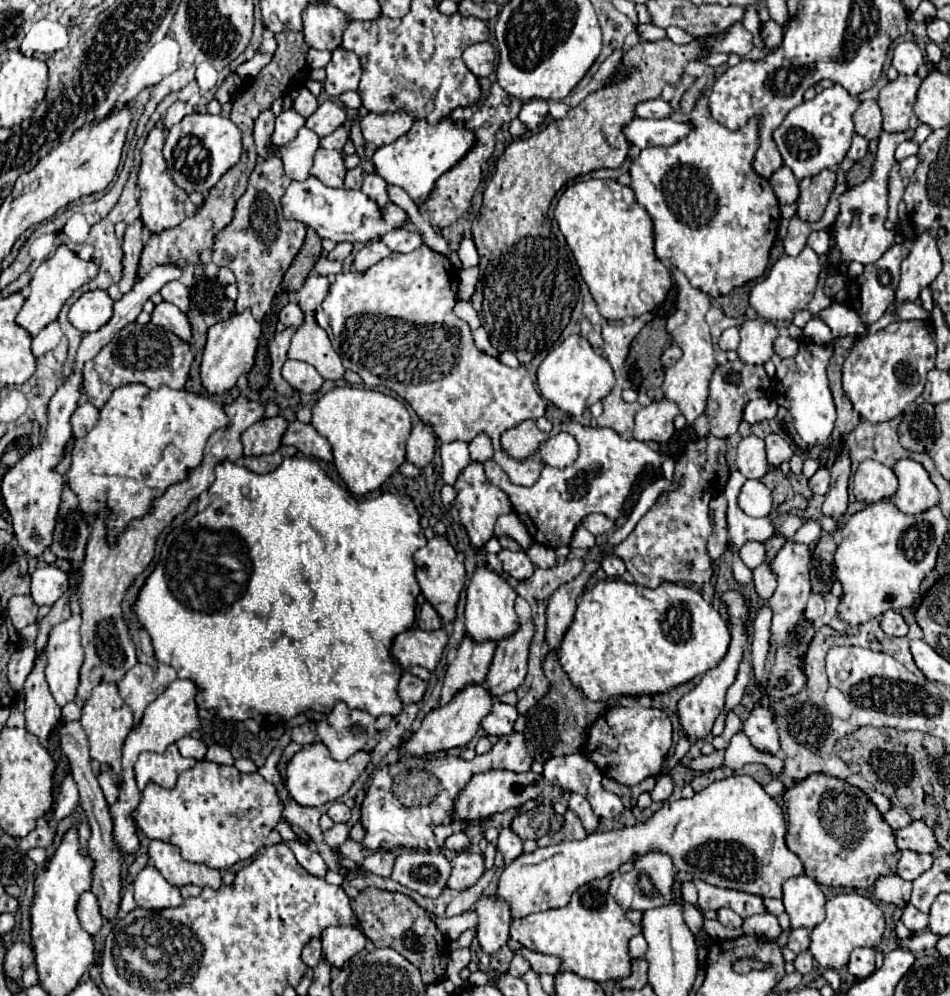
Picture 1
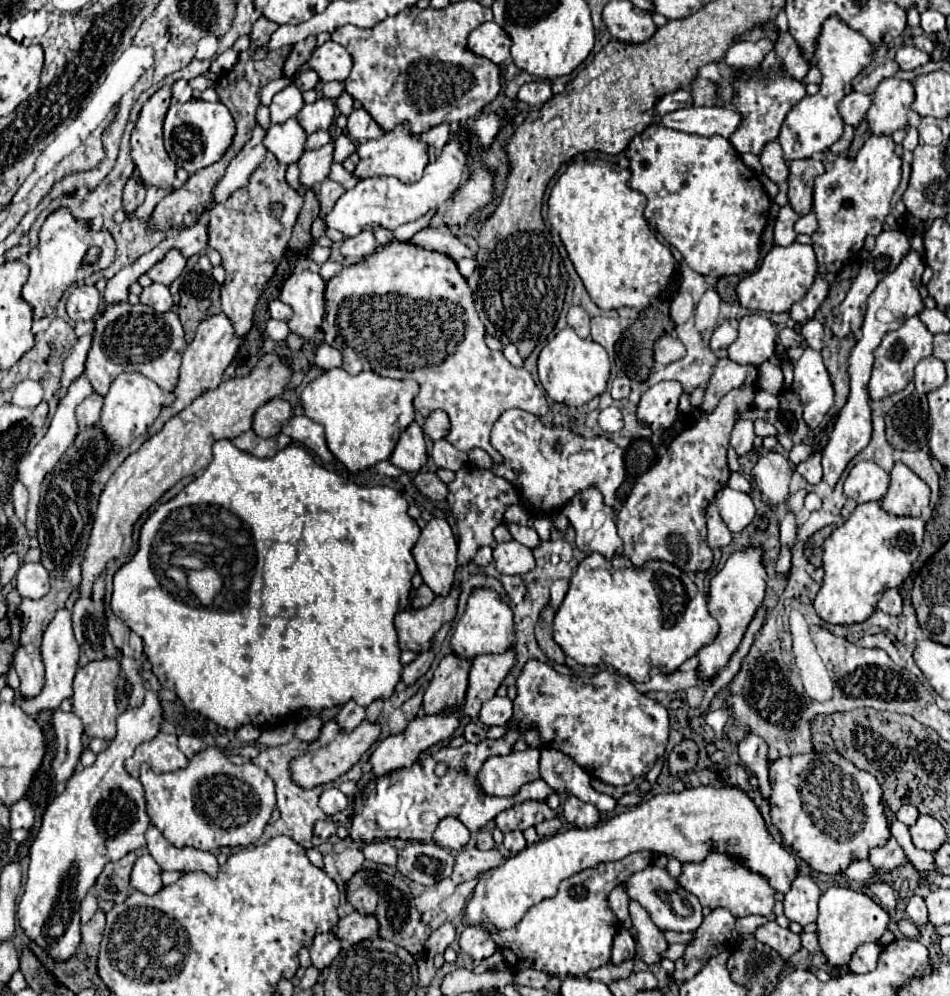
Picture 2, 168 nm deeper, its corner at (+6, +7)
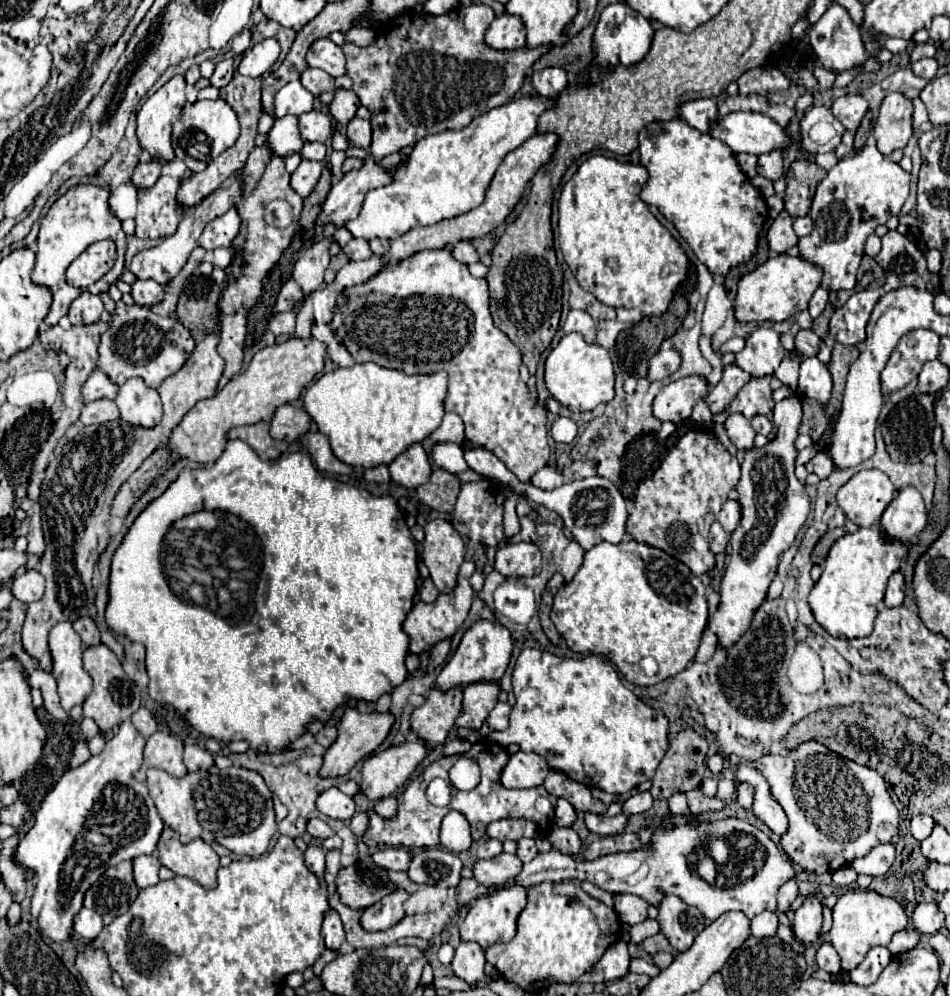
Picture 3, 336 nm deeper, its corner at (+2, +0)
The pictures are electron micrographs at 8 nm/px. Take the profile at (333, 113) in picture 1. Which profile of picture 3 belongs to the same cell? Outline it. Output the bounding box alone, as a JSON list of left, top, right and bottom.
[299,111,333,141]

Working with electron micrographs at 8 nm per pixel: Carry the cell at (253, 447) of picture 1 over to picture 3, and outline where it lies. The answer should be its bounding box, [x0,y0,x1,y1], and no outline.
[271,405,311,441]

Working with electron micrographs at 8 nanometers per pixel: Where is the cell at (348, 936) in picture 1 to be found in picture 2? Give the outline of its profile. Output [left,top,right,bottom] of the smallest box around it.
[335,912,379,944]

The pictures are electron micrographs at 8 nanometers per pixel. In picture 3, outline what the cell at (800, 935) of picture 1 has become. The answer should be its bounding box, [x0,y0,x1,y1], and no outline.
[817,943,839,975]

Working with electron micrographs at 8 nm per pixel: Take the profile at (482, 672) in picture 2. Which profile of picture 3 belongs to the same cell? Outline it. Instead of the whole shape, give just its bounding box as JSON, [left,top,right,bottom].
[457,681,499,729]

